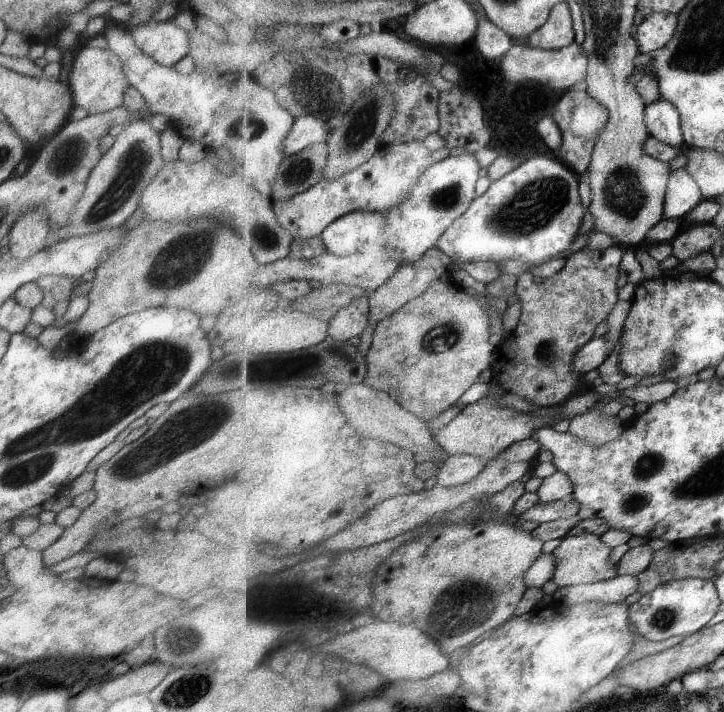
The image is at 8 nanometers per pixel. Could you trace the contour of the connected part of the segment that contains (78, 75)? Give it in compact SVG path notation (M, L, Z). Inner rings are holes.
M81 45L74 57L68 85L74 106L82 106L89 115L102 114L122 106L124 92L130 86L130 82L122 70L122 62L116 52L110 48L92 48Z

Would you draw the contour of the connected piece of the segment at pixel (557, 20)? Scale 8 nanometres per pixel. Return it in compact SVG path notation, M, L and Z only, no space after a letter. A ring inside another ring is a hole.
M569 1L554 7L548 22L526 42L534 48L550 50L569 47L577 41L573 12Z

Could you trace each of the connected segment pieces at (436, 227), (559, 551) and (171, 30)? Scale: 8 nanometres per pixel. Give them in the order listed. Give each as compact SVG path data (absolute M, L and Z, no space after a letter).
M476 153L464 156L449 156L428 168L421 177L410 198L390 210L388 214L388 246L400 250L406 260L424 256L428 250L438 246L445 232L461 218L478 196L478 179L482 176L482 165Z
M581 534L580 536L565 537L562 544L556 549L558 568L554 581L561 586L584 586L596 584L605 580L612 580L618 574L618 564L614 564L614 548L600 536L594 534Z
M150 19L129 32L138 48L150 54L158 64L174 67L189 55L190 34L176 25L173 19L164 22Z

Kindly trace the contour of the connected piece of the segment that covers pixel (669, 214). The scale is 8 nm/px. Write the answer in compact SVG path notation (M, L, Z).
M682 167L672 174L666 200L666 220L683 219L683 217L707 200L698 180L690 174L688 167Z

